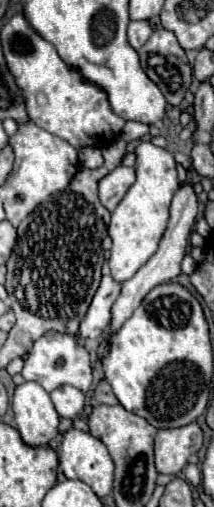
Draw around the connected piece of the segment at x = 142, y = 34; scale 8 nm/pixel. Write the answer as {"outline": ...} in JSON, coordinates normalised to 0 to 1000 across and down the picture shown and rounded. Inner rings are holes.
{"outline":[[[687,39],[678,43],[612,43],[603,47],[603,87],[631,99],[650,99],[687,83],[706,63],[715,63],[715,55],[706,55],[706,47]]]}

